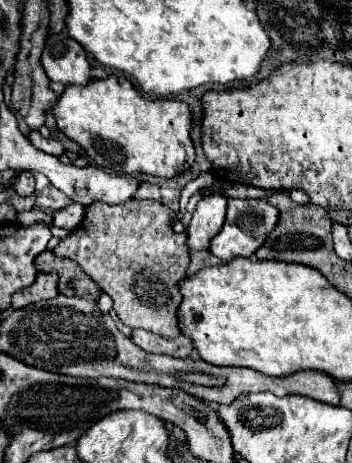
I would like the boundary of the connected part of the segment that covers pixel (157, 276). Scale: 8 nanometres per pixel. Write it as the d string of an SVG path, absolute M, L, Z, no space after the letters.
M132 199L122 205L106 205L106 203L92 203L86 207L86 217L82 225L76 229L74 235L62 239L60 245L54 249L56 255L68 257L76 261L88 277L92 277L102 291L106 291L114 301L114 311L118 319L128 327L142 327L150 333L162 335L166 339L178 337L180 329L176 323L176 309L182 301L178 291L178 281L186 277L186 269L190 263L188 249L186 249L186 235L178 235L170 227L170 219L176 213L158 201L140 201Z

